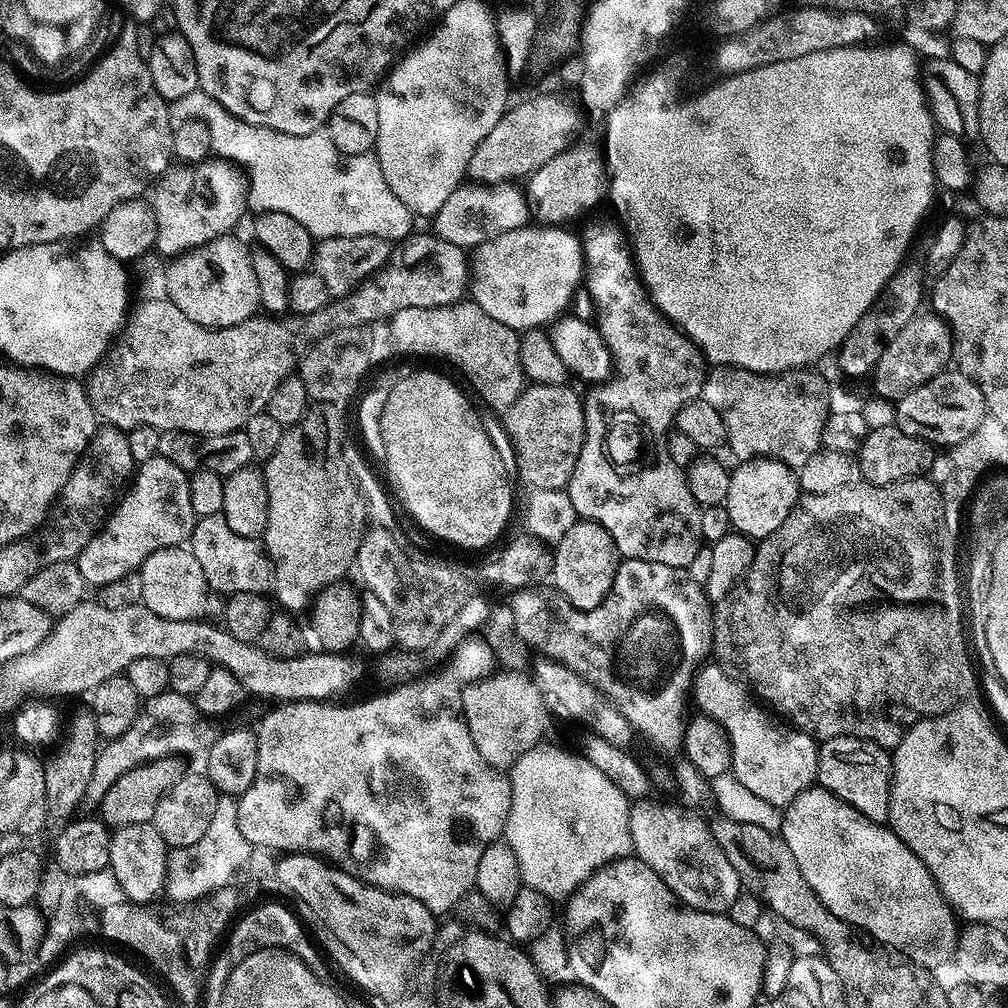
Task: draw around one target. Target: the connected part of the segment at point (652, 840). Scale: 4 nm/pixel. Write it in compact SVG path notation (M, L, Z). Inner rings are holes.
M645 798L632 804L630 838L636 859L646 862L646 866L650 866L650 870L654 870L654 874L658 874L658 878L662 878L662 882L670 886L670 890L681 904L699 912L727 913L734 898L740 896L742 889L738 874L734 866L730 866L730 858L722 854L713 829L709 825L707 828L698 817L691 816L693 813L683 807L671 808L668 804L651 804L650 801L651 799Z

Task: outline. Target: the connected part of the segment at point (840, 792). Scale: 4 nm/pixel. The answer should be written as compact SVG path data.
M835 736L823 741L816 753L815 783L873 823L884 824L887 821L888 799L892 793L892 757L878 745L866 740L855 740L853 736Z

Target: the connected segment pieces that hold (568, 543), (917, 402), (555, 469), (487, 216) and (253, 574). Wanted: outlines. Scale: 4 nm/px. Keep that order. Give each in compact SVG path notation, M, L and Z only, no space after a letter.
M577 519L576 524L566 531L561 541L554 545L552 556L552 580L556 583L555 591L575 606L578 610L594 610L610 594L614 586L616 567L621 562L621 555L614 546L614 538L602 530L593 520Z
M959 370L939 372L930 382L910 390L901 400L895 401L897 428L925 443L939 446L953 446L961 443L961 437L974 434L985 422L988 407L984 401L982 390L969 376L964 376Z
M567 383L546 386L532 384L503 417L504 428L512 439L516 468L529 489L567 489L574 474L584 441L585 401Z
M464 184L442 202L442 210L438 210L430 218L431 231L439 240L450 242L465 250L475 250L479 244L492 240L498 234L509 232L525 225L524 212L520 209L517 185L507 184Z
M202 516L197 519L190 537L190 547L194 558L198 558L198 566L202 566L202 574L206 574L206 582L213 593L219 593L227 598L234 594L261 594L267 593L272 587L272 561L265 552L260 540L242 538L240 534L234 534L230 526L226 526L226 518L219 516Z

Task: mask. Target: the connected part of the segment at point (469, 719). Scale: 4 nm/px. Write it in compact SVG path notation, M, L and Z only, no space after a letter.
M509 670L510 672L496 672L484 677L483 680L475 680L472 684L465 684L463 692L460 693L460 710L464 718L464 725L470 730L470 738L474 738L474 746L478 746L478 754L482 754L482 758L486 758L486 762L490 762L490 766L501 770L511 769L514 762L518 762L518 758L522 758L522 754L526 754L526 750L530 750L536 744L541 743L545 739L544 727L550 721L550 713L547 704L544 703L544 695L541 694L539 686L536 685L535 679L531 675L525 674L520 670Z

